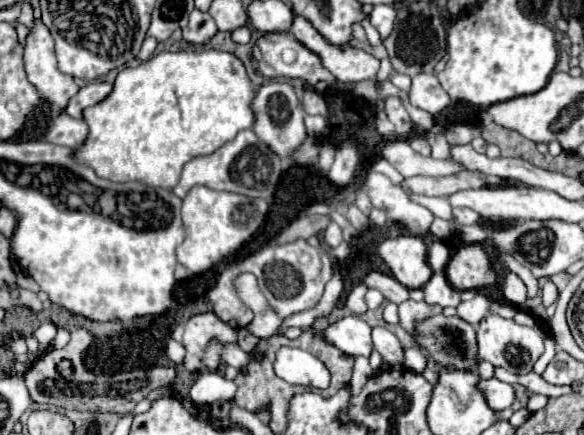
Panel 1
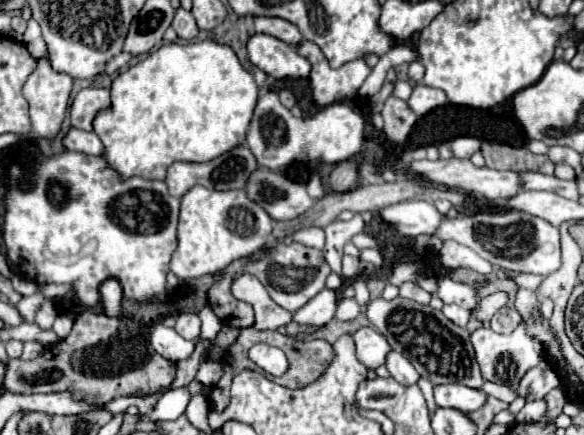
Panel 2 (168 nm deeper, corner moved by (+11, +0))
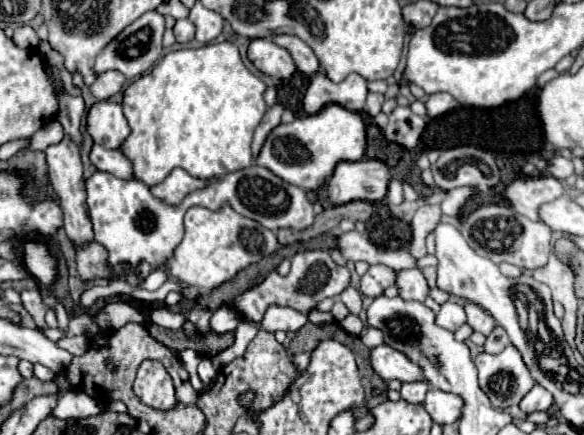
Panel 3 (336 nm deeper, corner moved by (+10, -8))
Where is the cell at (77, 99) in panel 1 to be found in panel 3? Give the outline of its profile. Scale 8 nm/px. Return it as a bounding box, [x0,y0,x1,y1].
[87,100,129,148]

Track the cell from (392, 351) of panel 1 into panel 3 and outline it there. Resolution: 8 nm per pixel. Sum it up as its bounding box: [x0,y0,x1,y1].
[401,380,429,404]

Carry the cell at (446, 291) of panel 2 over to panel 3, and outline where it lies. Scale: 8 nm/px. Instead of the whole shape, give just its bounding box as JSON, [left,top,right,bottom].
[465,302,495,334]

